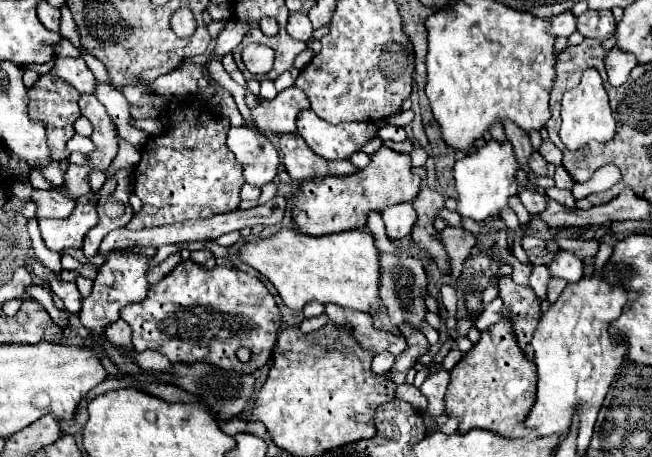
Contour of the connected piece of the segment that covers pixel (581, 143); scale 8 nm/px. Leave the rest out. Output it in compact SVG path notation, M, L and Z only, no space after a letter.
M594 68L584 70L580 84L564 94L560 140L564 142L564 146L568 150L574 152L574 150L586 148L590 142L606 144L614 136L616 136L616 120L612 118L612 110L608 104L608 94L604 90L604 82Z

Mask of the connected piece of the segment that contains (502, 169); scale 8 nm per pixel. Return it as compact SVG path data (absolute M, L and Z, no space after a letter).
M490 140L486 146L478 148L476 154L464 156L454 164L454 180L458 188L458 212L462 218L472 218L474 222L484 222L490 216L498 214L500 210L508 208L508 198L518 194L516 182L518 164L514 160L514 152L510 142L496 142Z

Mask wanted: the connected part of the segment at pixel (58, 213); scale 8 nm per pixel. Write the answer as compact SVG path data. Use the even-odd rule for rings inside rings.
M34 190L32 200L38 204L36 218L66 218L76 208L76 198L66 198L58 190Z

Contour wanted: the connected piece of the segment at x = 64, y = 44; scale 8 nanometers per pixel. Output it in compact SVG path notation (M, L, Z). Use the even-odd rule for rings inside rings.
M60 38L60 44L56 44L56 56L80 56L80 52L68 38Z

